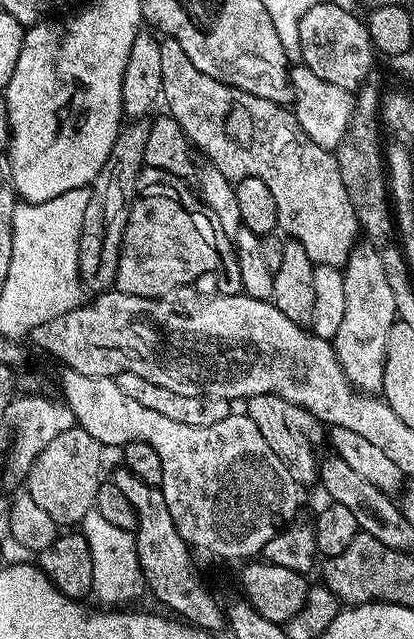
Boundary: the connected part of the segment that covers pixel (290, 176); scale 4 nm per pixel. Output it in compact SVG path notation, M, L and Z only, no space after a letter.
M170 38L160 39L159 45L161 46L161 82L163 83L163 95L161 97L162 103L167 103L166 111L171 117L181 126L181 130L185 130L188 140L192 145L199 149L208 156L210 165L219 170L221 174L225 175L225 178L229 181L237 181L241 178L257 177L261 178L265 182L269 190L272 191L273 198L277 201L277 218L278 229L287 234L288 237L300 242L304 247L305 252L309 255L309 258L313 264L335 266L337 268L346 264L348 256L357 243L357 239L360 233L360 226L355 216L353 207L349 201L347 190L341 182L341 175L339 173L339 166L337 166L337 160L334 153L330 149L323 148L320 144L313 142L305 130L303 130L301 124L297 122L295 113L292 109L285 107L284 105L277 104L275 102L269 102L268 99L258 98L255 94L249 94L248 91L243 91L239 87L232 84L225 84L220 80L214 80L210 78L209 74L201 74L201 70L197 70L197 66L193 66L193 62L189 62L189 58L185 54L185 50L181 50L181 42Z

